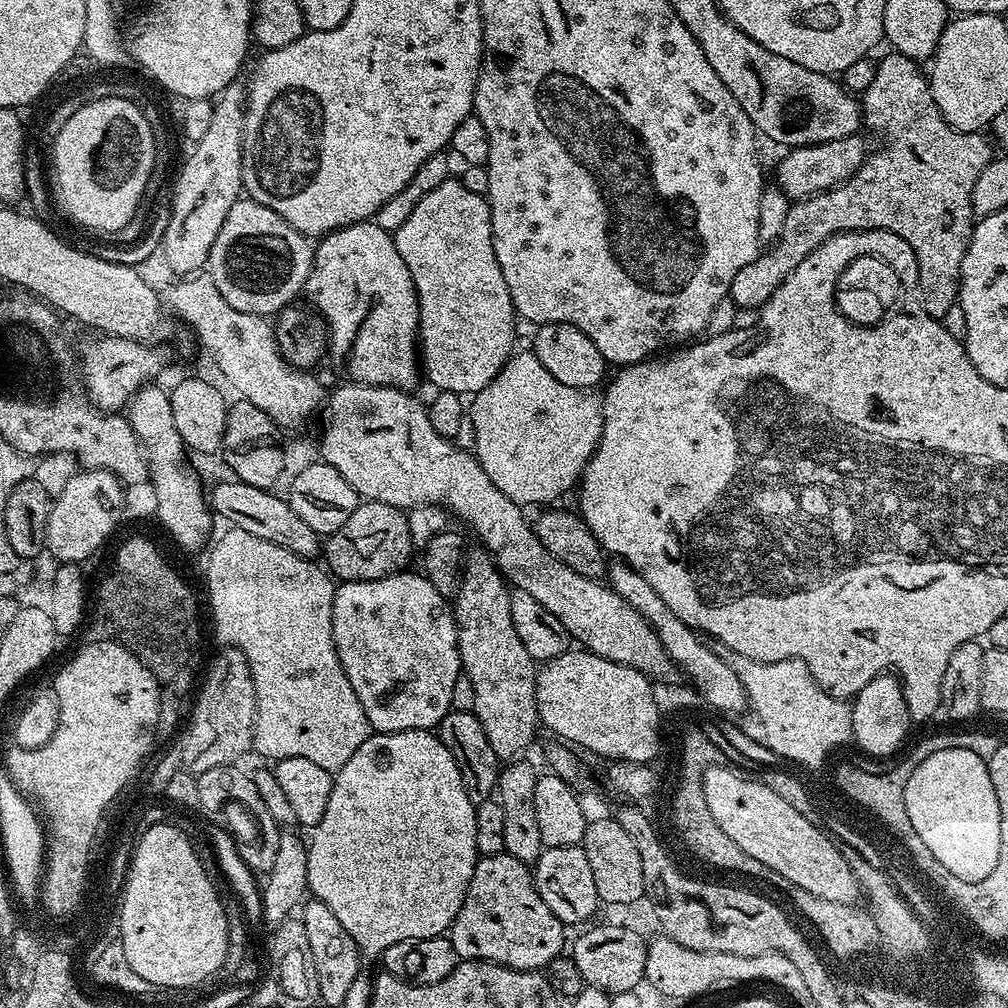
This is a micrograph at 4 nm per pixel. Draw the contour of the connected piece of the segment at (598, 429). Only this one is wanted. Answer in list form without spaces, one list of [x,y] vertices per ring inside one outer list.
[[[530,350],[519,352],[509,359],[490,386],[471,397],[470,422],[472,418],[472,440],[476,443],[474,455],[482,470],[486,470],[486,478],[490,478],[506,498],[521,506],[548,506],[551,500],[566,495],[579,485],[584,467],[600,445],[604,429],[604,401],[599,391],[558,382],[550,370],[536,363],[536,356]]]

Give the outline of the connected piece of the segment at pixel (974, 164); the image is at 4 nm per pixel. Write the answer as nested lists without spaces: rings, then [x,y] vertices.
[[[888,50],[878,60],[874,78],[862,93],[862,124],[865,129],[881,128],[888,141],[873,156],[871,153],[860,169],[844,184],[793,203],[790,214],[786,214],[786,223],[782,226],[780,237],[765,247],[754,258],[754,262],[750,262],[750,266],[742,266],[742,270],[734,274],[734,282],[730,282],[728,294],[736,303],[737,309],[763,308],[774,290],[778,290],[778,286],[782,286],[782,282],[794,270],[794,266],[798,266],[798,262],[802,262],[819,244],[840,232],[861,232],[867,228],[890,230],[890,234],[898,234],[898,238],[906,238],[906,242],[910,242],[910,250],[914,250],[918,258],[918,295],[924,303],[926,314],[943,321],[946,310],[958,303],[962,258],[966,258],[974,227],[974,182],[978,182],[978,174],[982,174],[982,170],[986,170],[986,166],[993,160],[994,148],[983,131],[959,132],[949,126],[934,102],[929,77],[925,69],[923,72],[920,68],[923,67],[917,61],[906,58],[906,54],[895,50]]]

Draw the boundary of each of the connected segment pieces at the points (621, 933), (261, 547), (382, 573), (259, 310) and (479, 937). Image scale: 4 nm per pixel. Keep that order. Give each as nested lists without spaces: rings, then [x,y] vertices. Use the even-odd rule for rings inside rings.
[[[600,924],[597,928],[585,927],[576,941],[571,941],[570,955],[578,974],[590,988],[601,988],[609,994],[630,994],[645,976],[649,945],[632,928],[624,924]]]
[[[229,527],[227,531],[216,545],[211,545],[212,553],[208,556],[208,604],[212,607],[219,643],[242,650],[246,662],[250,662],[256,695],[251,747],[255,751],[257,748],[268,762],[306,758],[335,774],[350,762],[354,750],[368,740],[370,729],[362,702],[358,702],[358,694],[354,694],[354,686],[350,686],[350,678],[346,678],[334,646],[332,603],[336,584],[333,577],[315,559],[290,554],[290,550],[254,538],[254,534],[246,534],[241,528]]]
[[[369,500],[361,502],[354,514],[346,518],[343,526],[338,526],[322,544],[322,560],[327,571],[337,581],[377,580],[405,571],[412,560],[414,545],[411,540],[408,517],[386,502]]]
[[[241,198],[230,206],[230,214],[226,214],[226,222],[210,246],[206,275],[234,310],[272,318],[303,293],[313,255],[313,241],[274,214],[270,206]]]
[[[502,851],[496,856],[477,859],[474,878],[470,878],[462,910],[458,910],[458,918],[452,923],[450,939],[460,960],[488,960],[503,968],[539,972],[547,969],[549,962],[565,951],[564,932],[566,925],[551,912],[546,902],[542,902],[542,894],[538,894],[533,869],[509,852]]]

